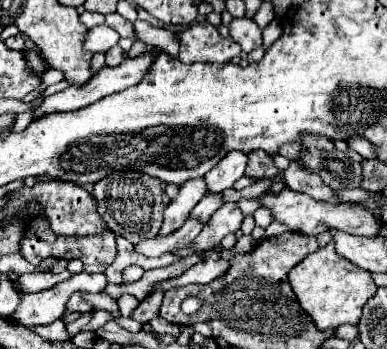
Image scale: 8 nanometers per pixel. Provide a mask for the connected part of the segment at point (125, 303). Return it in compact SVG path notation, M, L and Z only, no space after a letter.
M123 295L123 297L119 297L117 299L117 305L119 305L119 313L123 315L123 317L129 317L129 313L137 307L137 299L135 297L129 297L129 295Z

